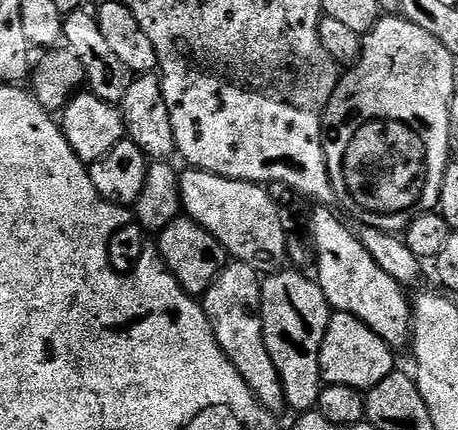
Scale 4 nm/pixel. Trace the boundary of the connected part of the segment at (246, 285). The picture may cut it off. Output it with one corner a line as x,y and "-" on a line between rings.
232,260
217,275
217,279
213,279
201,298
201,304
211,320
213,335
217,335
221,351
225,351
229,363
241,371
241,379
245,379
249,391
253,391
255,398
269,412
282,414
287,400
281,375
277,367
273,367
273,359
269,359
269,347
265,347
263,338
263,281
259,270
243,261

